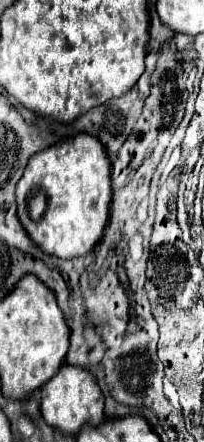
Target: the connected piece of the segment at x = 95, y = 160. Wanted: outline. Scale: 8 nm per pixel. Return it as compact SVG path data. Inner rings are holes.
M79 133L77 137L59 141L31 157L27 163L27 169L23 177L17 183L17 217L23 225L23 229L29 233L31 241L39 245L45 253L57 255L59 259L75 259L81 255L87 255L103 235L103 229L109 219L109 205L111 205L111 163L107 159L107 151L103 149L101 141L95 139L89 133ZM33 193L43 193L45 197L45 211L33 219L29 211L29 203L33 199Z

